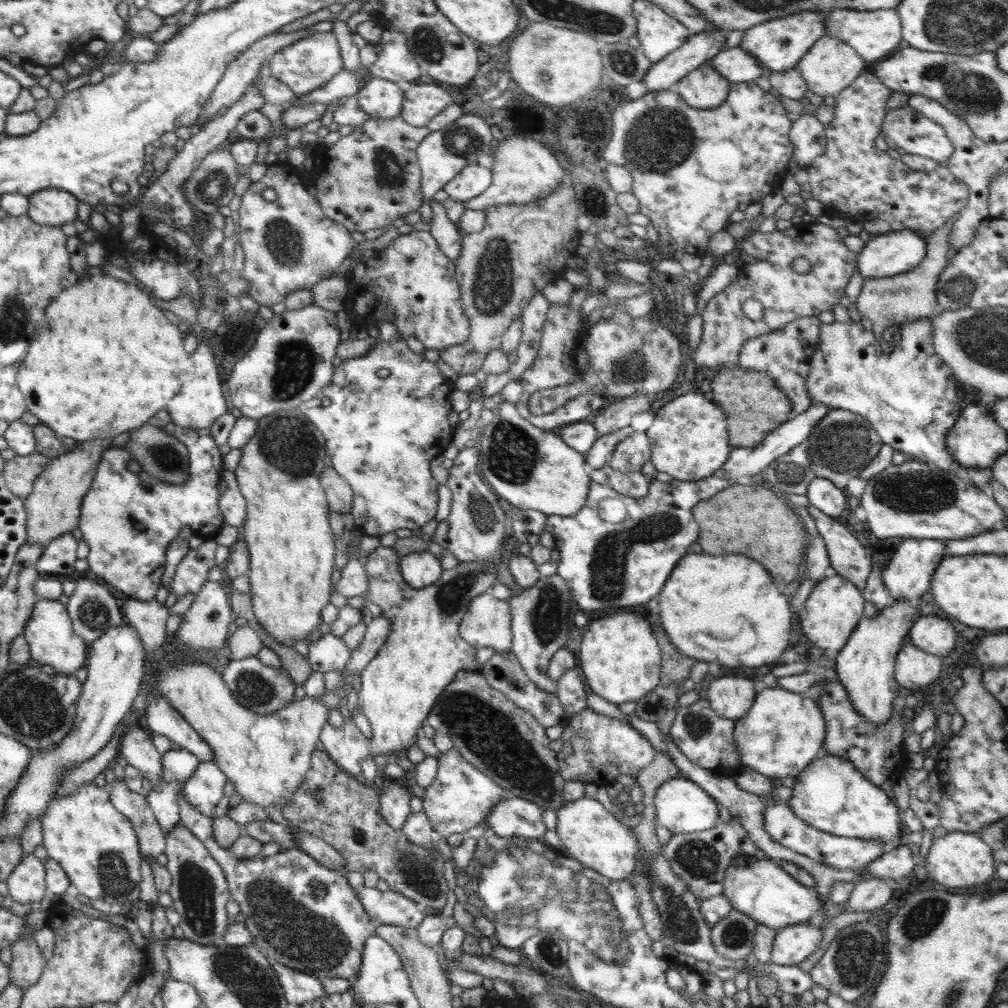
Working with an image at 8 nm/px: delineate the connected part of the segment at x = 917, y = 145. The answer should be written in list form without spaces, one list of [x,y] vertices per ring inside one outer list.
[[[909,104],[885,113],[882,134],[908,154],[917,154],[946,164],[954,145],[945,130],[933,120],[915,112]]]

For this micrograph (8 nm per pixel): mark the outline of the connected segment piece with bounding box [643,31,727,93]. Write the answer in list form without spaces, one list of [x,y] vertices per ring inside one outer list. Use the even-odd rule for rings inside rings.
[[[706,32],[691,34],[687,41],[666,55],[662,60],[651,63],[643,82],[648,86],[647,93],[659,90],[672,90],[686,74],[708,63],[722,49],[726,48],[727,33]]]

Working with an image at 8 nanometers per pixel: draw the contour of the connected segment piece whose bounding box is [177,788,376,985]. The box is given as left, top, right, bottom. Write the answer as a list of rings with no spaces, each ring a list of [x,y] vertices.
[[[183,788],[177,798],[180,810],[180,824],[198,838],[224,872],[230,898],[240,905],[240,914],[244,915],[244,925],[252,935],[253,944],[272,963],[277,962],[304,972],[320,981],[326,978],[342,978],[356,983],[361,970],[361,956],[367,938],[375,934],[376,923],[368,918],[357,892],[349,885],[347,874],[326,869],[312,856],[300,849],[282,850],[275,856],[254,858],[234,858],[226,848],[214,842],[213,819],[198,812],[185,799]]]

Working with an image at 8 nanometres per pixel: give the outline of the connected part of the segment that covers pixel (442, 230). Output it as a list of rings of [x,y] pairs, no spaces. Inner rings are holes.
[[[431,201],[433,210],[430,234],[435,238],[440,250],[451,260],[456,262],[461,255],[461,240],[465,236],[461,233],[457,223],[453,223],[446,214],[442,204]]]

